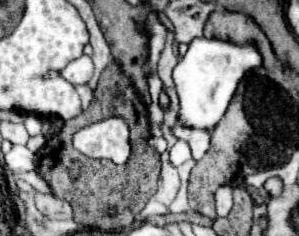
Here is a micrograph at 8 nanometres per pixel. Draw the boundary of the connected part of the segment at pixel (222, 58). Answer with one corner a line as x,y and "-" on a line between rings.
203,36
195,38
189,44
187,54
179,60
179,64
173,70
177,96
181,100
179,122
183,126
213,130
217,122
223,118
241,78
259,66
263,66
263,58
253,42
235,44
219,38
203,38

